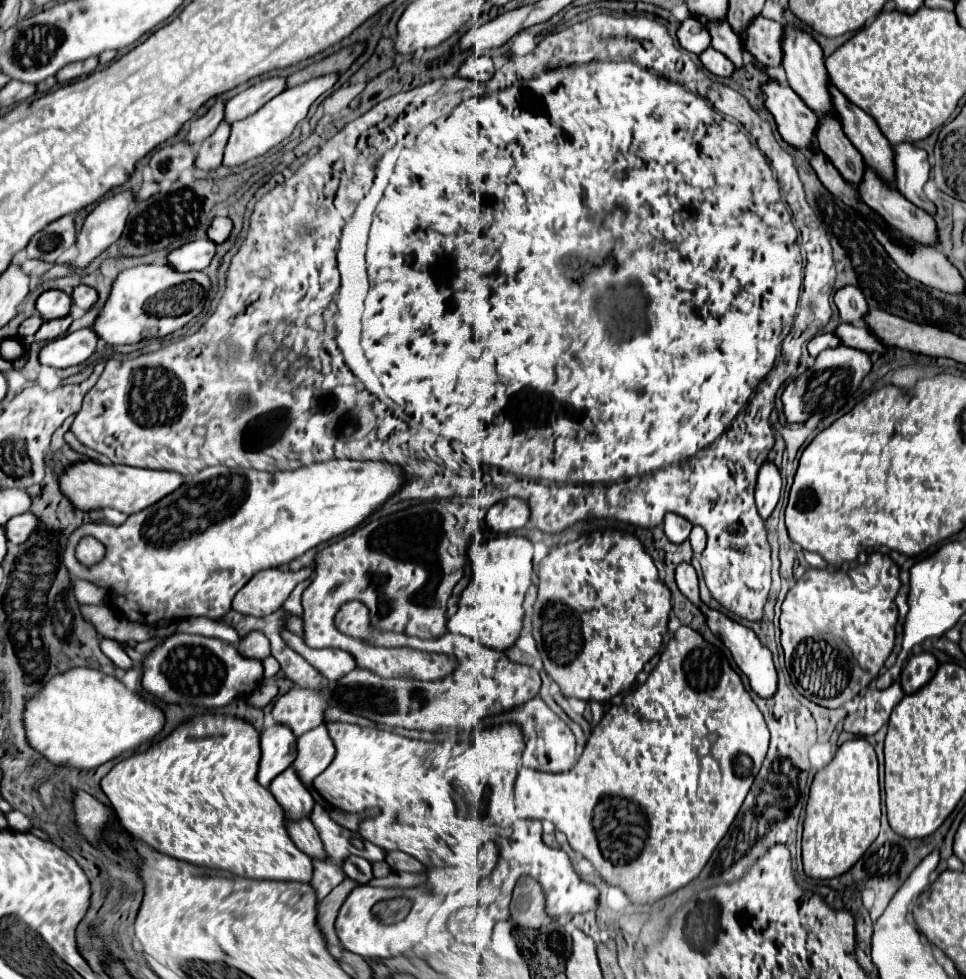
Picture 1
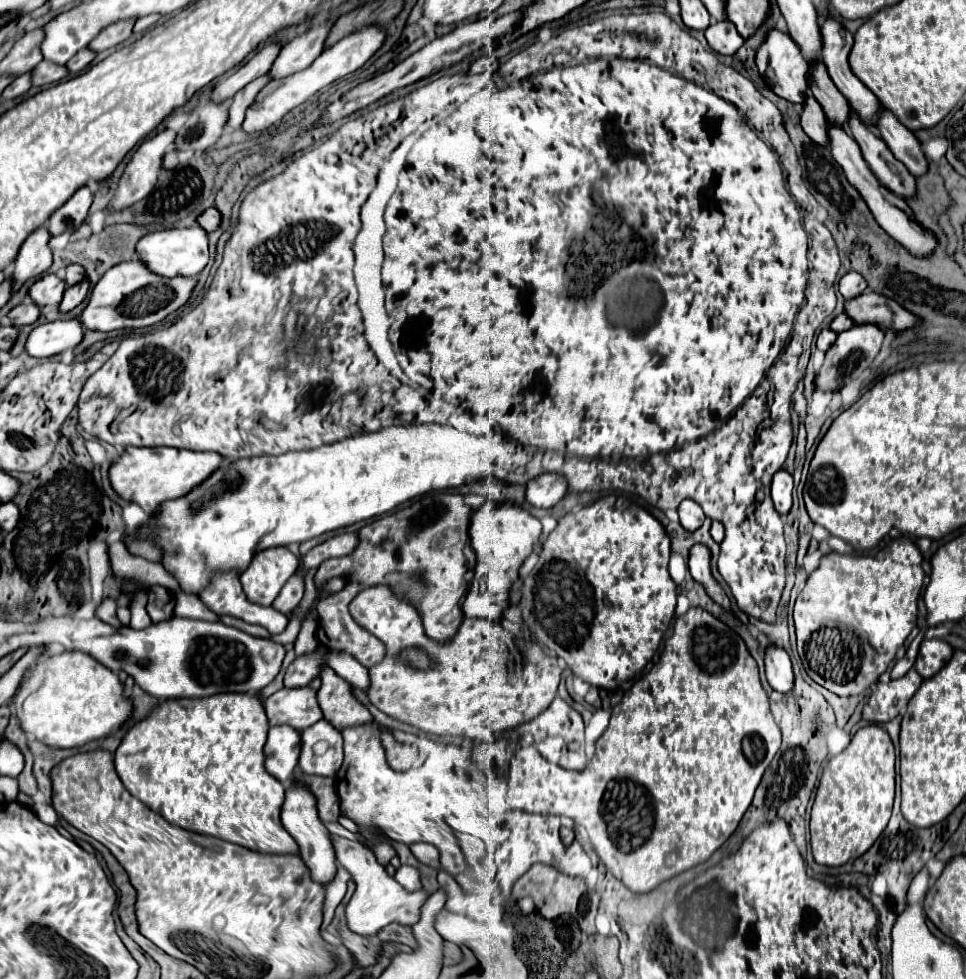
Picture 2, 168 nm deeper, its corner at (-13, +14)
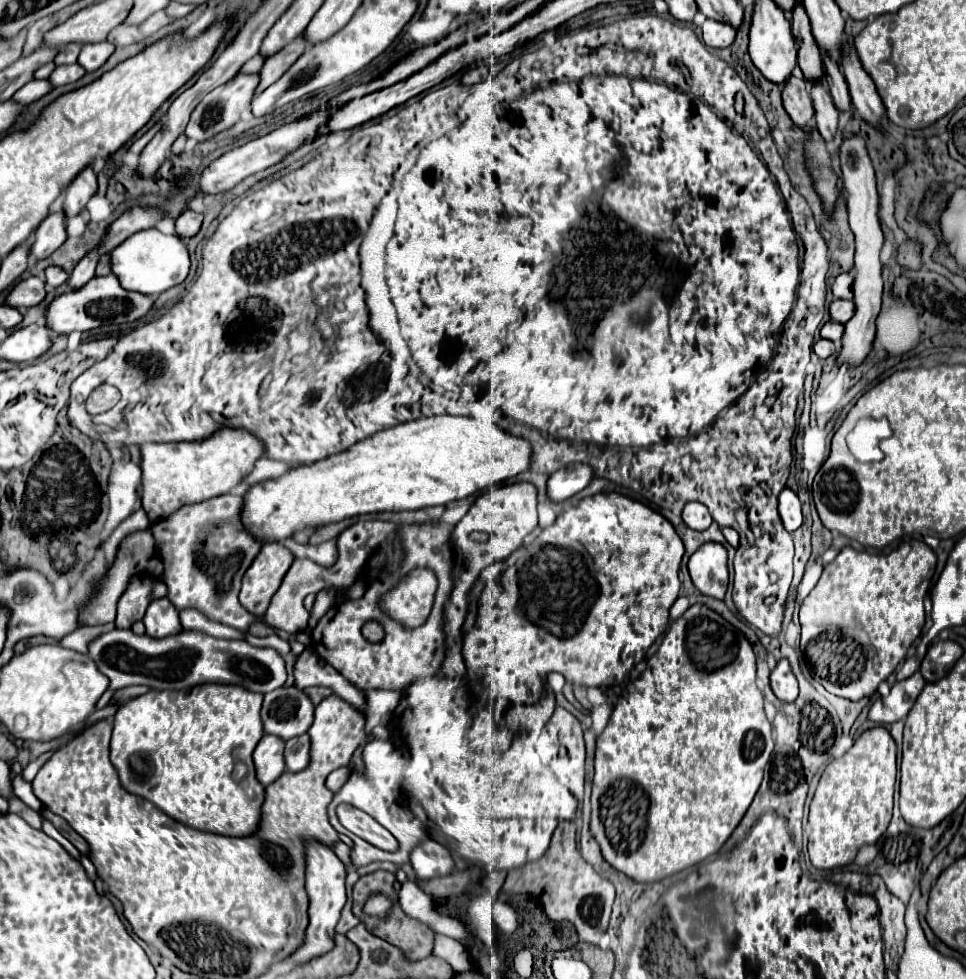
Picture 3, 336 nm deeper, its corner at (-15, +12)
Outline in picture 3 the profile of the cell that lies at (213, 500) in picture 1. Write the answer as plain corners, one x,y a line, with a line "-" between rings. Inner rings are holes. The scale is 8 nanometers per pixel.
449,414
419,418
389,428
389,432
379,432
379,436
371,436
355,444
353,448
349,448
349,452
341,452
329,456
327,460
319,460
309,466
289,470
279,478
257,482
245,494
243,522
249,526
255,538
265,542
271,540
277,542
287,536
293,536
297,530
305,526
317,528
357,514
417,510
425,506
439,506
453,500
461,500
479,490
487,490
507,478
523,474
525,470
531,468
531,462
533,462
533,446
525,438
507,434
497,424
485,424
469,416
449,416

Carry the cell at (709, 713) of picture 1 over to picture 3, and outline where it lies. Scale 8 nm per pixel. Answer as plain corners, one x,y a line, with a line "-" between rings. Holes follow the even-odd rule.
693,604
689,610
671,622
659,650
647,660
645,672
631,684
625,686
621,692
613,714
605,726
605,730
597,738
597,748
595,748
595,778
593,778
593,794
591,794
591,834
601,846
603,858
617,868
619,872
627,874
635,882
657,882
663,880
679,870
685,870
707,856
713,856
719,852
719,848
727,842
731,832
737,828
741,822
743,814
747,812
755,792
761,786
763,778
763,768
773,752
773,738
771,738
771,724
763,712
763,694
755,684
755,654
749,644
749,640
739,632
733,624
729,624
721,614
715,610
707,608
705,604
-
599,820
599,822
595,822
-
633,836
641,836
641,842
633,842

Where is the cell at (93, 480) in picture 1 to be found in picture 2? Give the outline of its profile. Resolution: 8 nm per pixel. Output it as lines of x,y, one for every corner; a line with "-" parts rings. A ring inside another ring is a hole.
125,448
125,452
119,456
117,462
109,468
109,480
113,490
129,502
139,504
147,514
153,514
153,510
169,500
179,498
189,490
189,486
195,486
209,474
209,470
217,468
217,462
223,458
213,452
191,452
191,450
179,450
179,448

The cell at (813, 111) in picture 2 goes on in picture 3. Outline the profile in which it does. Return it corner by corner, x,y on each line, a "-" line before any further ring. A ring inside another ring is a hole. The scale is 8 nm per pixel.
799,68
793,70
793,74
787,78
787,82
783,84
783,108
787,110
787,114
791,116
791,120
801,128
803,124
807,124
815,110
809,98
809,90
807,90
807,82
801,74

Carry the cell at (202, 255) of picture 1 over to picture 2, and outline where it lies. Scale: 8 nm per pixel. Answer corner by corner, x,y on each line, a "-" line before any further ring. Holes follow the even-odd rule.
201,226
193,228
173,228
147,234
137,242
137,252
141,260
157,274
165,278
173,276
197,276
209,262
209,234

